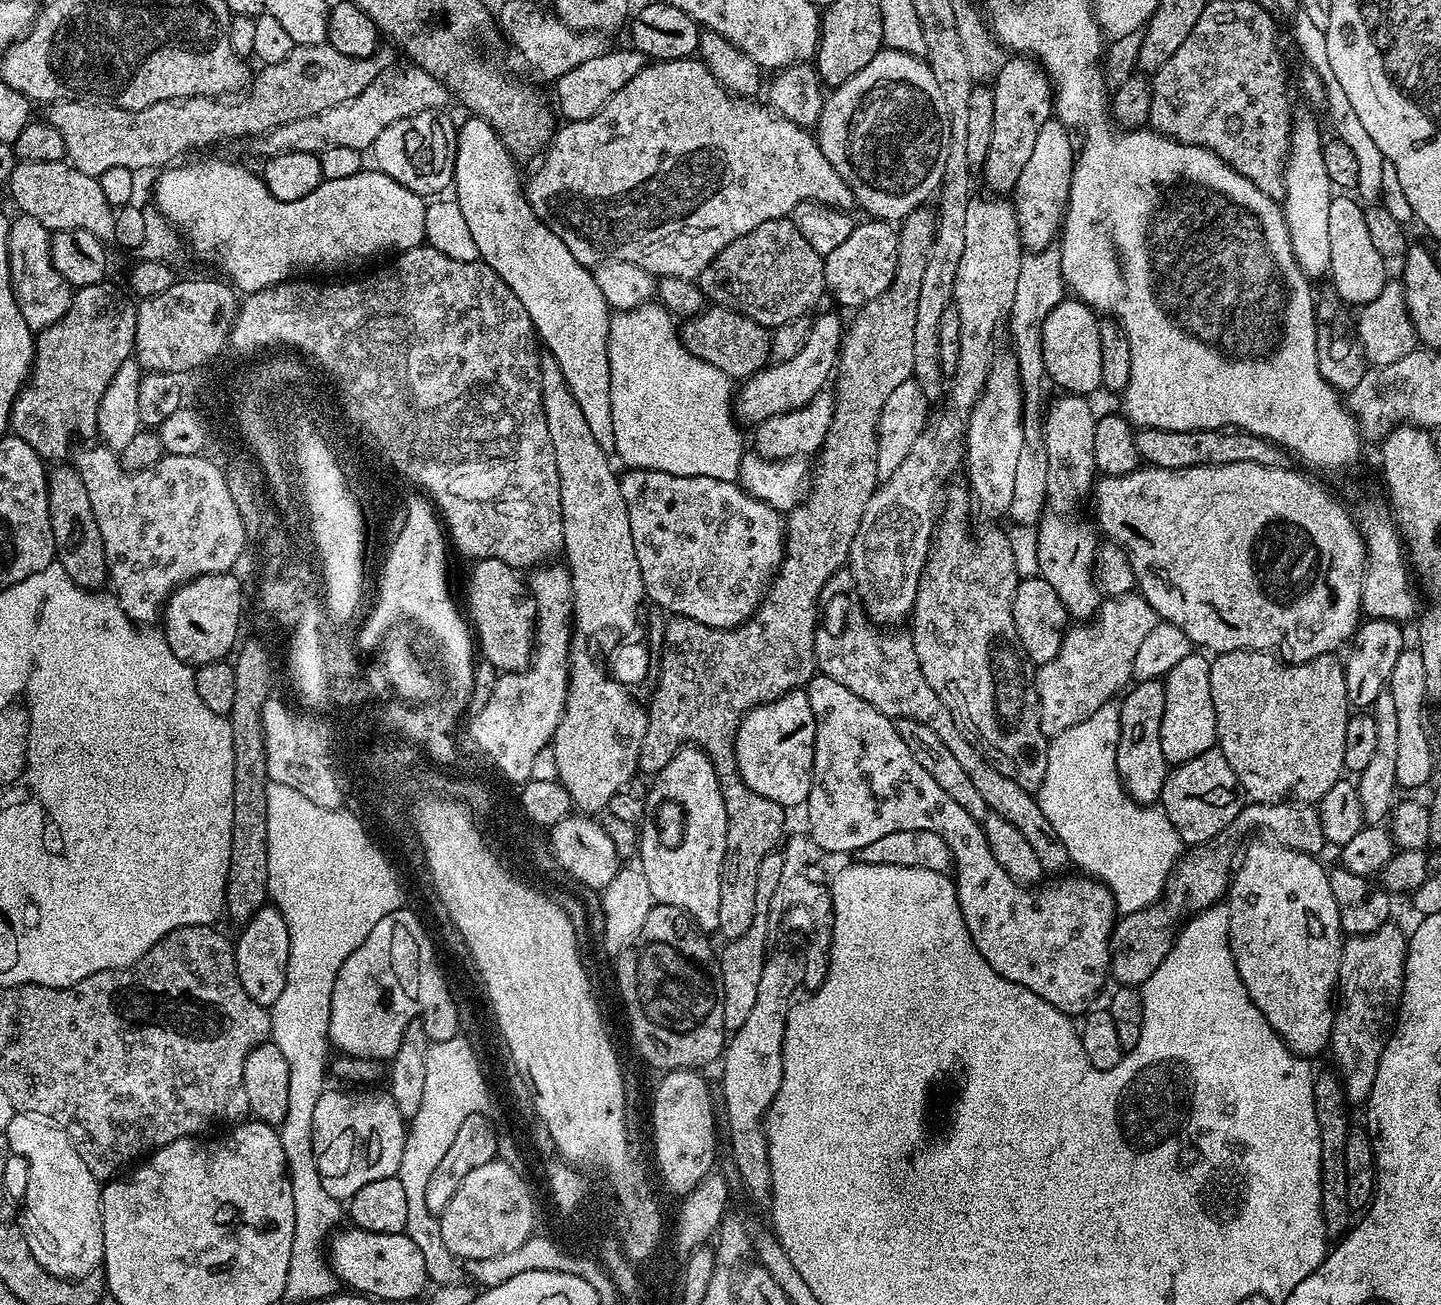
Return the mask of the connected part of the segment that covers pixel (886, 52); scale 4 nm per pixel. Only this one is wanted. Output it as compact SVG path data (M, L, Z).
M885 47L873 60L866 62L866 66L862 66L862 70L858 70L858 74L854 74L849 80L842 82L837 88L833 88L827 93L821 106L820 116L814 121L814 135L822 154L826 154L826 162L830 162L830 166L834 166L834 170L838 170L840 177L848 183L850 190L856 196L857 205L861 209L864 207L869 212L867 214L869 217L881 221L899 222L909 216L914 205L923 205L924 199L931 192L933 195L941 185L944 149L948 147L948 111L946 102L942 99L942 90L938 90L938 81L934 79L927 59L912 56L909 52L899 52L893 48Z

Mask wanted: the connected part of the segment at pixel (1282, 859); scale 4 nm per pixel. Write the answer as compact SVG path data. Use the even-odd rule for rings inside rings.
M1275 842L1268 844L1252 844L1244 852L1244 857L1239 857L1238 867L1230 880L1230 887L1226 893L1226 907L1228 910L1228 941L1232 947L1232 957L1236 963L1238 974L1258 1010L1270 1022L1270 1026L1280 1035L1284 1045L1301 1058L1313 1058L1320 1051L1329 1047L1332 1038L1332 1018L1334 1015L1334 997L1338 992L1340 983L1340 963L1342 962L1342 950L1345 937L1340 931L1340 915L1338 914L1338 902L1334 902L1334 894L1330 890L1328 872L1319 863L1317 857L1307 856L1296 852L1293 848L1284 848Z

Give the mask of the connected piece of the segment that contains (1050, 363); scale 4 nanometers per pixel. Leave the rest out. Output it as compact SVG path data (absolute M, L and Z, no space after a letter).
M1064 298L1050 310L1041 326L1042 358L1046 376L1065 393L1085 398L1102 388L1102 342L1097 313L1075 298Z

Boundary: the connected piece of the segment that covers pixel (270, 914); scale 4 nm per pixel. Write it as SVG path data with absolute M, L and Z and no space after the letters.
M265 906L239 929L240 937L235 937L236 973L242 982L242 990L263 1008L271 1009L278 1002L282 990L286 986L288 973L288 955L290 954L290 938L284 916L274 906Z

